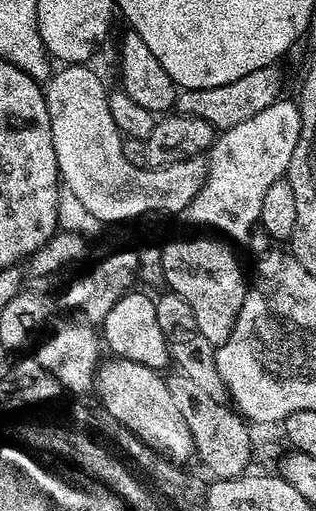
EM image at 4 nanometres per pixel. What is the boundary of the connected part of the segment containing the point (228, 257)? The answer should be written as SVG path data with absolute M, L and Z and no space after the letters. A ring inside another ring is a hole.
M188 236L185 240L172 240L162 248L162 280L168 283L165 285L171 291L186 298L190 310L194 310L196 331L202 334L202 338L217 346L224 344L226 338L230 338L234 330L234 322L238 318L238 310L242 310L242 302L246 298L249 285L246 272L244 276L244 264L240 261L234 245L227 244L224 240L215 240L212 236Z

